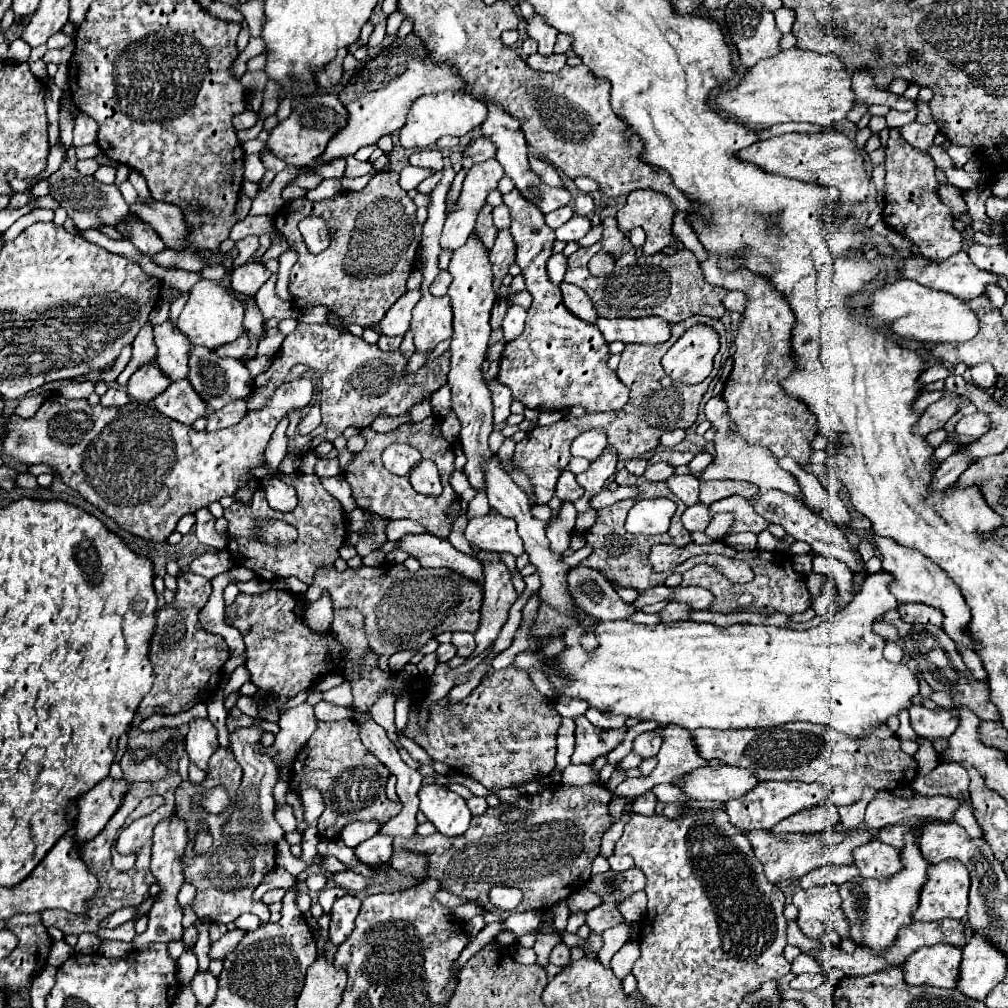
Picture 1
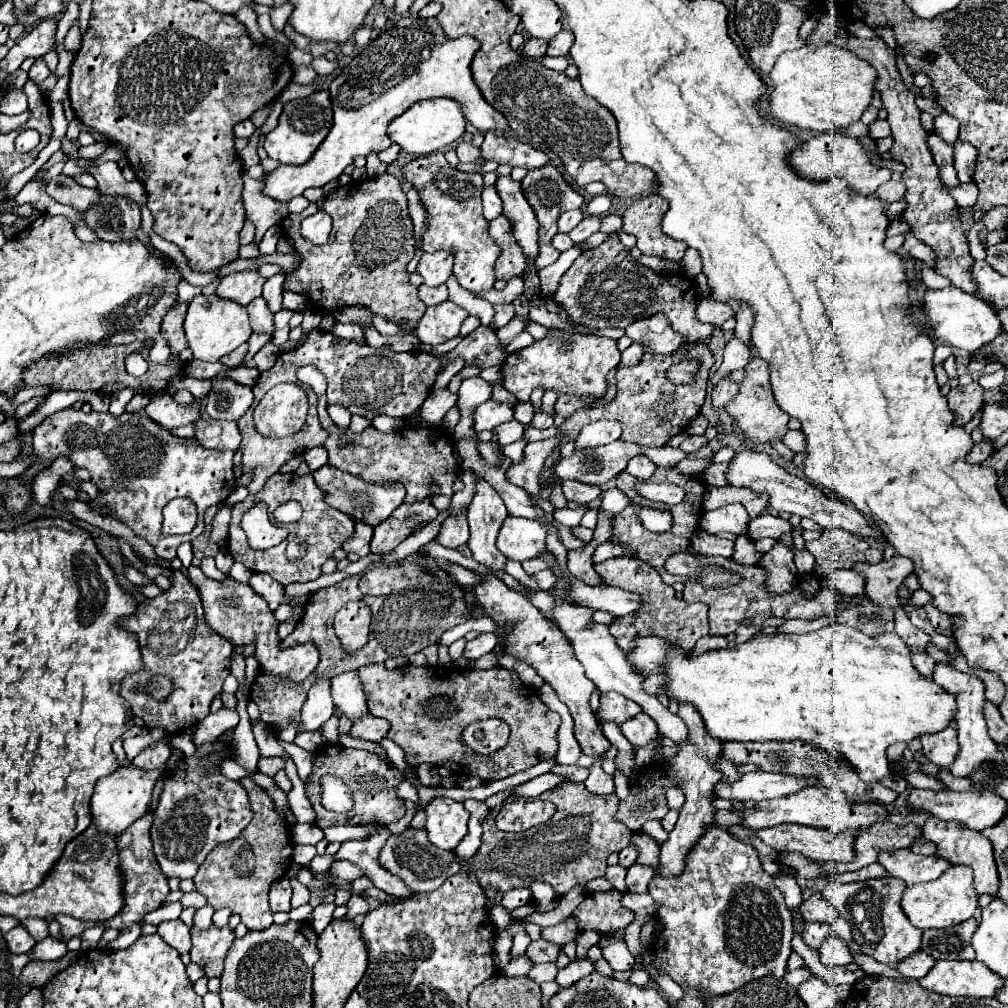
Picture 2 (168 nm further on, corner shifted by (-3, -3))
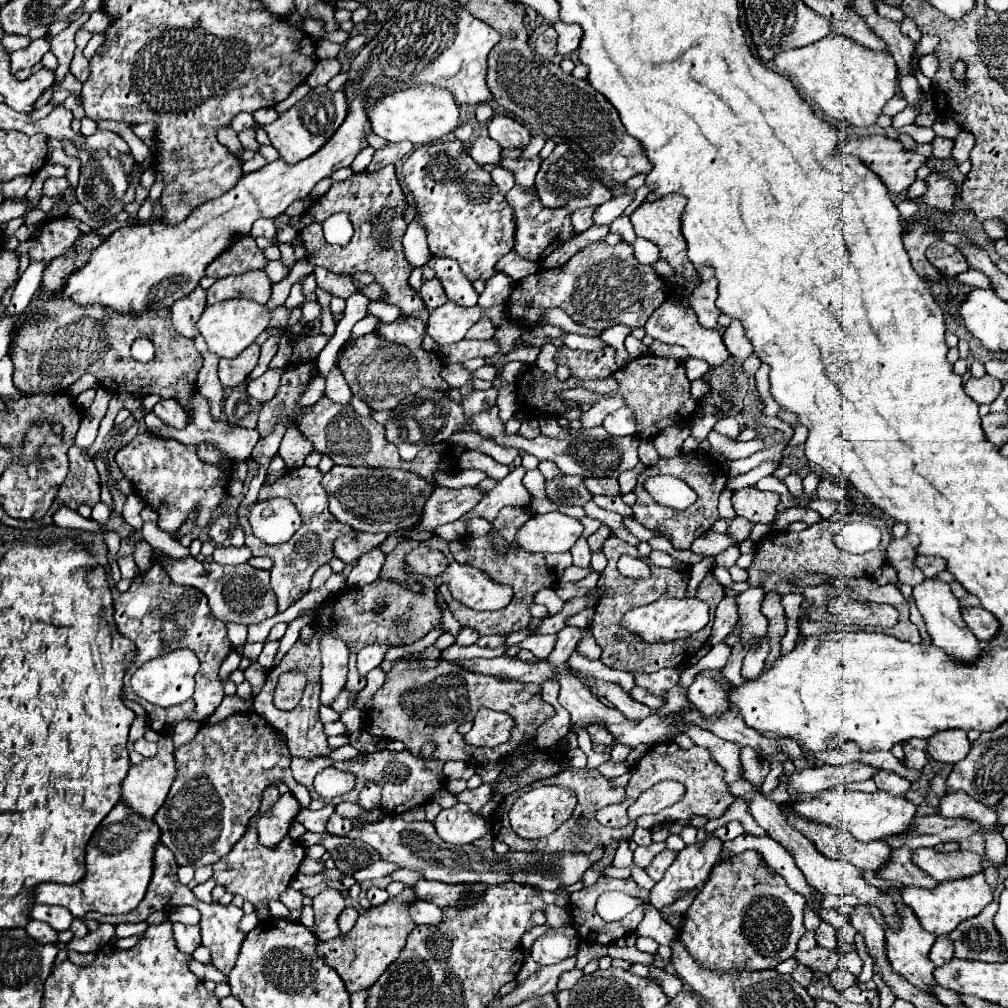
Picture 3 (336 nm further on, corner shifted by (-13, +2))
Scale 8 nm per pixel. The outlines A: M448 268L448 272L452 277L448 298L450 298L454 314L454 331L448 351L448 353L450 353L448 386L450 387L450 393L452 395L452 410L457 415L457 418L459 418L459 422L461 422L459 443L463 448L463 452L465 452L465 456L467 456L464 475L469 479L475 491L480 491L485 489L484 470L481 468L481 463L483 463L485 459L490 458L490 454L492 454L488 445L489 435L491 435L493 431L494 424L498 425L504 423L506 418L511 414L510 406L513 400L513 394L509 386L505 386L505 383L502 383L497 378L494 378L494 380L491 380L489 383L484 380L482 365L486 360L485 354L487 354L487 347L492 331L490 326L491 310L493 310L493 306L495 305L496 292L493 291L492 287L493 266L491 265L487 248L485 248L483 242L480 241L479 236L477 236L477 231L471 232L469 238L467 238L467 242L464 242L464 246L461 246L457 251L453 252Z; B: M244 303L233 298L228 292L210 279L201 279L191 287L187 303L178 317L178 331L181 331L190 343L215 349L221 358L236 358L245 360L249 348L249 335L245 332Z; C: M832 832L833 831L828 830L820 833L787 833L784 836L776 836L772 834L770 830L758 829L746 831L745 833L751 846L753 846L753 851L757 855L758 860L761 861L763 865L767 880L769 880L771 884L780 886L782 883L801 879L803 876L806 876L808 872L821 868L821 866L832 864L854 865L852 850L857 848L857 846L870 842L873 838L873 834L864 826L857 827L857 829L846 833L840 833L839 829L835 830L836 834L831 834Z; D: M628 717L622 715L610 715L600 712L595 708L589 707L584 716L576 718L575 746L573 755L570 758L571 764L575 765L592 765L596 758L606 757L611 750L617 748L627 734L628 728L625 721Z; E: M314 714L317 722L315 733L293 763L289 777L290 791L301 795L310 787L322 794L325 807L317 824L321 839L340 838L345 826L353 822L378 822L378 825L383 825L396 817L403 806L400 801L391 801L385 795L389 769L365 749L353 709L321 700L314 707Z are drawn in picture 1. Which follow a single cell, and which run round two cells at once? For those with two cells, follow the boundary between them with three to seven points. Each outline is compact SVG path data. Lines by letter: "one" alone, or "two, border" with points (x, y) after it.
A: two, border (488, 383), (487, 385), (491, 392), (494, 423)
B: two, border (244, 332), (232, 341), (223, 343), (215, 349)
C: one
D: two, border (584, 714), (593, 726), (605, 729), (625, 727)
E: two, border (316, 720), (324, 721), (343, 718), (352, 718), (354, 720)

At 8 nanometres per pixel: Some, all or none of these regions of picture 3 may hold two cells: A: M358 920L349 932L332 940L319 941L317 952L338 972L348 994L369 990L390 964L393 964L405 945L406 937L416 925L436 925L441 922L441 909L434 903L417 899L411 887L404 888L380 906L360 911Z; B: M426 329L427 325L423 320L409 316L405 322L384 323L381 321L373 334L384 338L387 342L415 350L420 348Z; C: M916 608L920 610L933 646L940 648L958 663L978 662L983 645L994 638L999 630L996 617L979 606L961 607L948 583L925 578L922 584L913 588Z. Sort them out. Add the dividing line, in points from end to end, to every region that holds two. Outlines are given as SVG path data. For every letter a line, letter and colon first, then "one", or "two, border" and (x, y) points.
A: two, border (417, 899), (408, 905), (408, 914), (417, 924)
B: one
C: two, border (961, 607), (960, 612), (965, 625), (982, 645)

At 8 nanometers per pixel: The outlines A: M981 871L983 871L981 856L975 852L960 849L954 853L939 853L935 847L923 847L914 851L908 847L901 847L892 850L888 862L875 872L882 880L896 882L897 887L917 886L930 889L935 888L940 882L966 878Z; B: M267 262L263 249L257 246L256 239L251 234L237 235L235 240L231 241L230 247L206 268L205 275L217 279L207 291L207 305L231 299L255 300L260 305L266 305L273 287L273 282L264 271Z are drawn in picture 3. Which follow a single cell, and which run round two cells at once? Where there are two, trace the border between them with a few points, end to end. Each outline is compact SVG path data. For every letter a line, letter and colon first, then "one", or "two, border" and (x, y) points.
A: two, border (913, 851), (910, 860), (938, 882)
B: two, border (263, 269), (225, 275), (217, 279)

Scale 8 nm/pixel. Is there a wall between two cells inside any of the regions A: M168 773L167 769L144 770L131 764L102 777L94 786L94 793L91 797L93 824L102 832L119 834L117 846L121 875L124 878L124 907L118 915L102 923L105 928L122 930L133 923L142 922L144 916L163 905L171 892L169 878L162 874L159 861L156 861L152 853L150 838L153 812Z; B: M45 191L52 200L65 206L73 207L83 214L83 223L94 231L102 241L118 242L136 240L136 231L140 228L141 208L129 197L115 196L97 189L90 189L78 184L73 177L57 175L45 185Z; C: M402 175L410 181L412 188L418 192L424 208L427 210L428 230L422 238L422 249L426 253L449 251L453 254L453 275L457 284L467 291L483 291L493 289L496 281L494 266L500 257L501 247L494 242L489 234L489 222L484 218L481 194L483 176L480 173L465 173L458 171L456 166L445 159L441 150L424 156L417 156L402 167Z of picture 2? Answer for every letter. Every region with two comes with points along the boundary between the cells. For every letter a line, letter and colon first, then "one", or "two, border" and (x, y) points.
A: two, border (163, 770), (153, 786), (149, 808), (119, 834)
B: two, border (99, 191), (96, 201), (83, 214)
C: one

